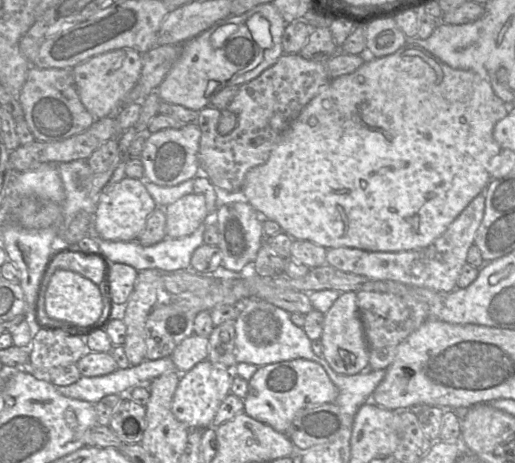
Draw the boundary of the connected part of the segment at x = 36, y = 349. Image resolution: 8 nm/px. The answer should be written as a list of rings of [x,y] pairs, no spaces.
[[[38,330],[29,345],[30,365],[34,370],[49,372],[51,368],[76,364],[88,354],[86,338],[58,330]]]

